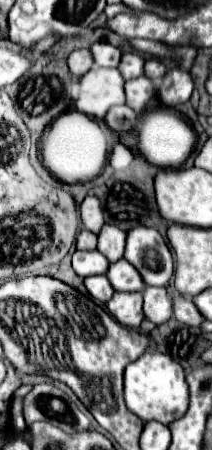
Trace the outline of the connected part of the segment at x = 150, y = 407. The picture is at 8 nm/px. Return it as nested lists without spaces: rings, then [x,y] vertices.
[[[146,352],[136,362],[126,366],[124,372],[124,400],[130,412],[134,412],[144,422],[156,420],[162,424],[170,424],[182,418],[188,410],[190,388],[186,384],[184,368],[174,362],[170,356],[160,352]]]

